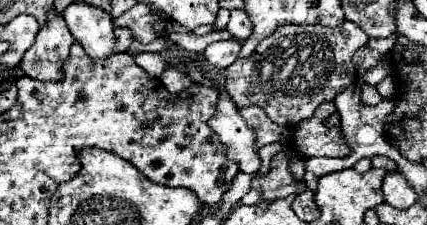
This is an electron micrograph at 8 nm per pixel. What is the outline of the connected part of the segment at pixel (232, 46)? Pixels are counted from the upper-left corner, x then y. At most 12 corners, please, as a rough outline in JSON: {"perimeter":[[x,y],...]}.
{"perimeter":[[216,41],[204,49],[214,67],[228,67],[238,59],[240,41]]}

